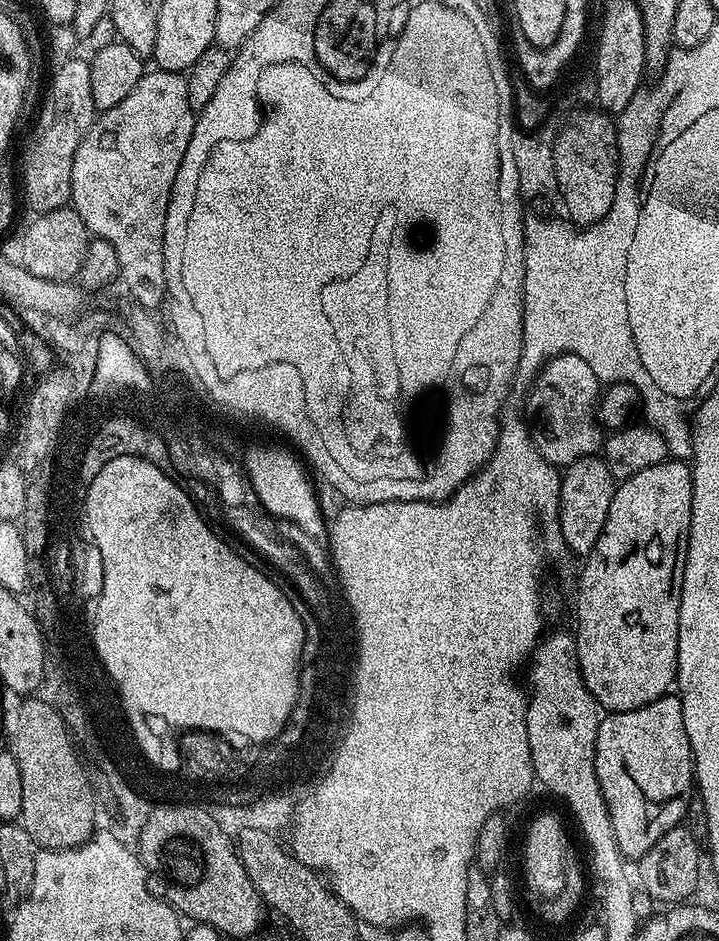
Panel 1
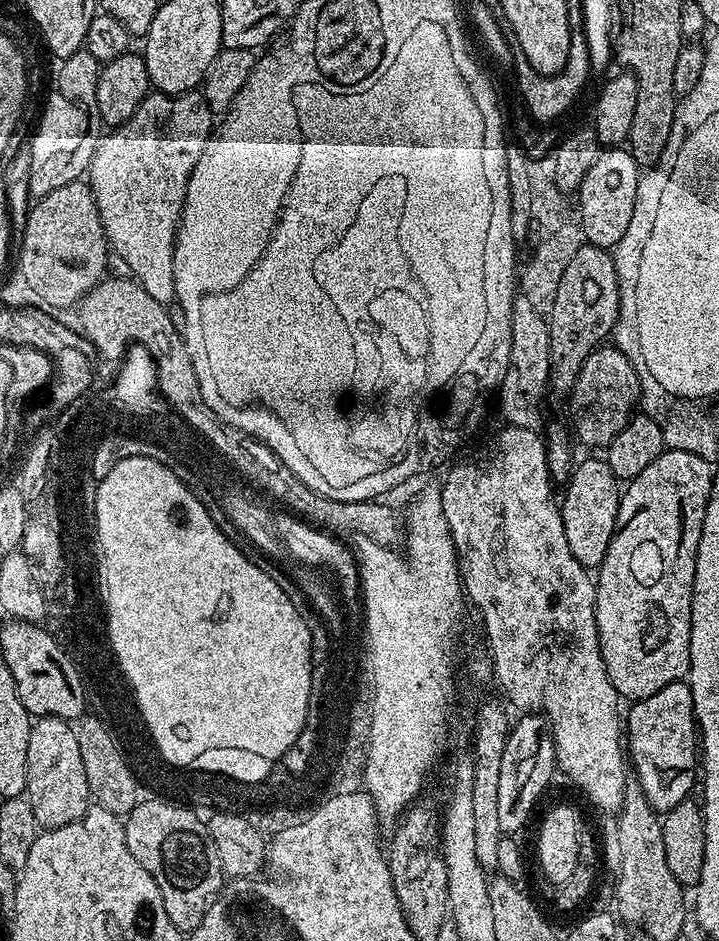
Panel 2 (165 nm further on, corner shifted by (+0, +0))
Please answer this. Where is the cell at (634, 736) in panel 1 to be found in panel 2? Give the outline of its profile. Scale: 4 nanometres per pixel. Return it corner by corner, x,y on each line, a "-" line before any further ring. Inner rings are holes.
675,680
670,686
662,686
658,694
637,700
626,712
626,752
630,757
630,768
636,771
639,791
648,799
648,805
663,814
678,806
678,802
689,799
692,783
698,780
698,725
693,714
694,698
690,686
684,680

